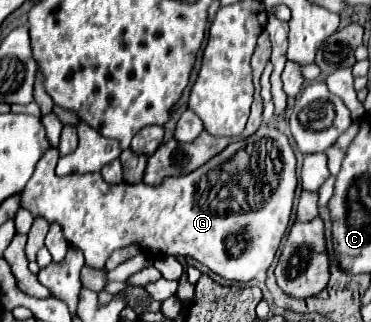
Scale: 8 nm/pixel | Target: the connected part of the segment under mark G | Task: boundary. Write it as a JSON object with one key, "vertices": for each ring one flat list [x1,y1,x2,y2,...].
{"vertices":[[260,125,260,129,244,141,230,143,222,153,212,157,200,169,184,177,164,179,162,185,130,185,126,181,110,185,100,173,74,173,66,177,56,177,56,161,58,151,54,149,42,155,32,179,22,191,22,207,28,209,32,215,42,215,48,223,60,223,66,241,80,247,86,257,86,265,96,269,104,267,114,249,138,243,152,257,160,253,184,255,200,261,224,279,252,281,258,277,258,273,268,271,276,257,278,245,282,241,282,235,286,233,292,215,294,191,298,185,296,157,292,145,282,131,268,125]]}

